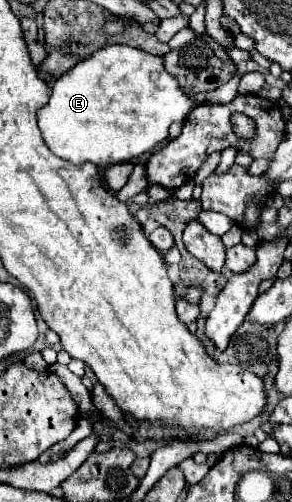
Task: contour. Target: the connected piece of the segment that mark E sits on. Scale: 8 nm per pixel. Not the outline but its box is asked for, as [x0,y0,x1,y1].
[39,44,197,166]

